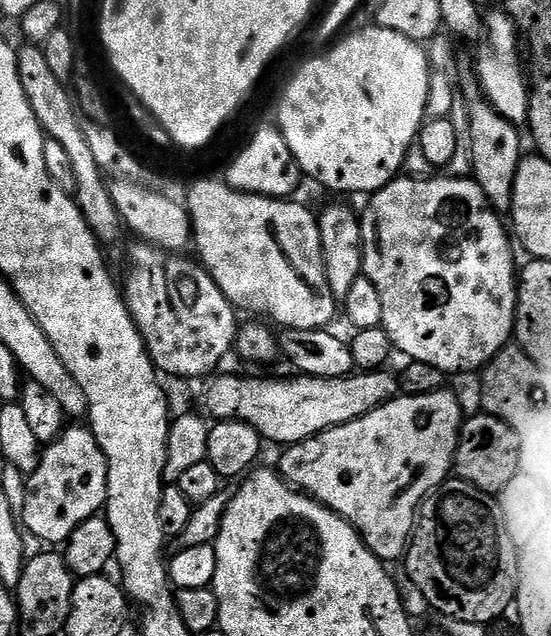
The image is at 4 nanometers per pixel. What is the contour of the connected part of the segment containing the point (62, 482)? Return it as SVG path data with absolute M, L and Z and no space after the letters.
M84 425L65 426L64 430L60 432L59 437L43 448L39 465L26 479L27 491L25 493L25 511L22 523L30 533L34 533L35 537L40 538L44 545L56 545L52 543L60 543L59 545L67 544L69 537L74 533L74 529L78 529L78 525L82 525L85 521L91 519L93 515L101 514L105 510L108 501L108 459L102 453L98 441L92 436L91 430L87 426L80 426Z

